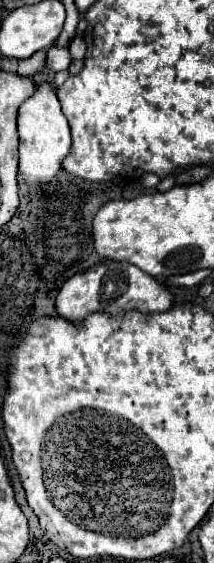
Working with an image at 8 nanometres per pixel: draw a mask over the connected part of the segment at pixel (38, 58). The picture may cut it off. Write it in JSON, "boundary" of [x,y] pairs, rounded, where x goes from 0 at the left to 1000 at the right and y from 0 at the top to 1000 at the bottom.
{"boundary":[[[229,85],[192,89],[192,92],[164,92],[154,99],[117,103],[117,107],[89,107],[89,131],[98,135],[164,135],[182,131],[201,121],[210,121],[215,92]]]}

